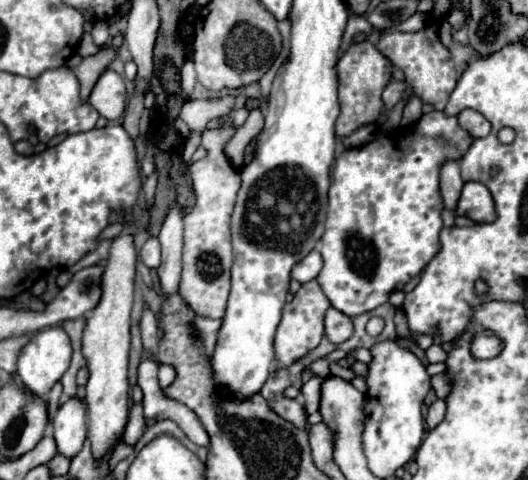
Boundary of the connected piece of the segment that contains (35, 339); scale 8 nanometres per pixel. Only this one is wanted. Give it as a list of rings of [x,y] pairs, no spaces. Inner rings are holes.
[[[52,326],[52,328],[44,328],[40,332],[36,332],[28,344],[22,346],[20,356],[18,356],[18,378],[26,384],[28,390],[32,390],[38,396],[46,396],[50,392],[50,388],[54,386],[56,380],[62,378],[62,374],[68,370],[70,366],[70,358],[72,358],[72,346],[70,346],[70,338],[64,332],[62,326]]]

